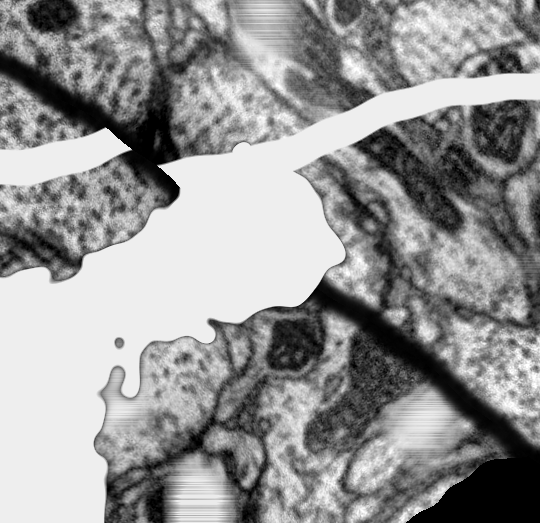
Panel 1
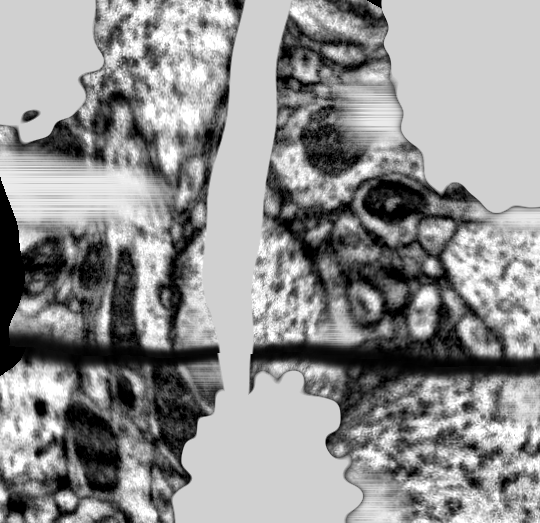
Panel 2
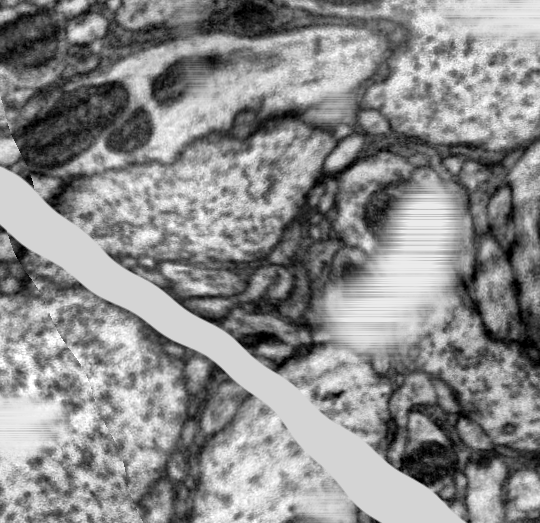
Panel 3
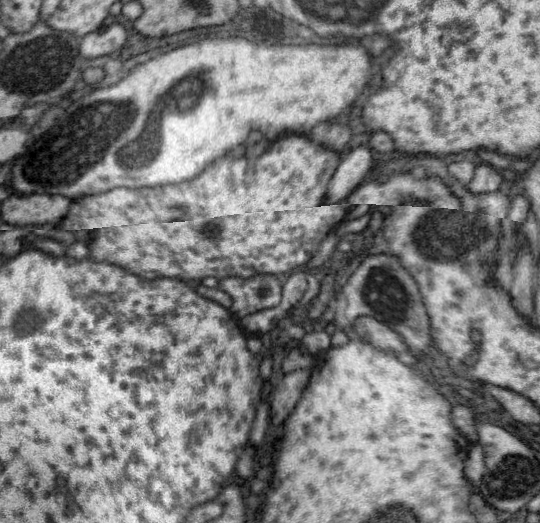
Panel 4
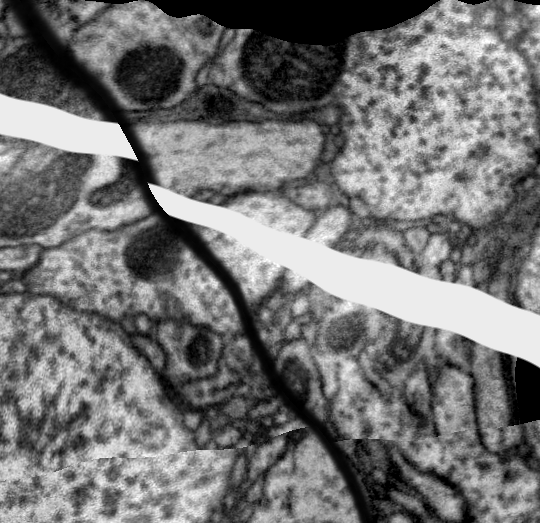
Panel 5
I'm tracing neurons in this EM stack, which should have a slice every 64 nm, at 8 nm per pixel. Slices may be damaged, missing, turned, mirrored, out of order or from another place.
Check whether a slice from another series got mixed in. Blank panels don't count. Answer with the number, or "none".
none

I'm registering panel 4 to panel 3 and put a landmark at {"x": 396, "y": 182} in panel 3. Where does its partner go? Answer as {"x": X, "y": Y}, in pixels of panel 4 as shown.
{"x": 408, "y": 198}

